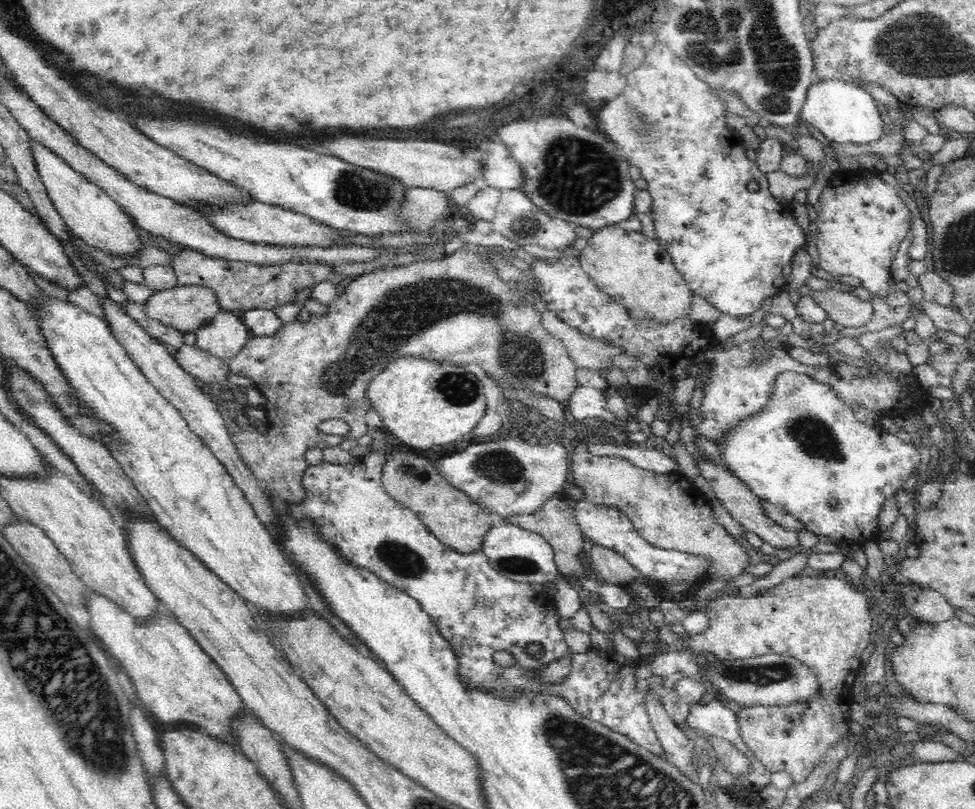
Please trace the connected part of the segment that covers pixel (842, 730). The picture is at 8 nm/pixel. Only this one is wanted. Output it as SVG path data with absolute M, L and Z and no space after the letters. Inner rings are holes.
M820 576L793 577L780 582L761 595L750 598L740 595L717 597L705 602L708 608L706 614L709 626L702 634L686 633L683 629L679 629L679 639L682 640L687 650L707 654L709 658L736 660L763 654L780 654L797 658L810 667L818 680L820 694L798 703L745 706L736 712L740 735L749 750L771 773L784 770L791 775L795 783L804 782L814 766L825 757L825 752L848 734L848 723L851 721L848 708L854 702L853 687L861 668L860 659L870 644L872 632L870 600L864 593L855 590L854 584L855 582L849 578L840 580L840 578L827 578L826 576L824 578Z

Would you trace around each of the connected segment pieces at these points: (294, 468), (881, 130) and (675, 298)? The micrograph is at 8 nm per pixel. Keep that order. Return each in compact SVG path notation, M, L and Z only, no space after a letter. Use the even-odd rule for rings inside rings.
M466 244L456 249L452 254L445 255L442 259L436 260L418 260L411 259L403 262L400 266L380 266L376 270L359 276L351 283L348 284L343 294L337 296L328 304L328 312L321 317L315 317L310 315L310 319L306 322L299 322L297 320L292 322L282 322L282 328L272 334L272 336L254 337L251 336L244 349L236 355L234 358L226 360L230 372L252 378L254 386L256 386L261 394L266 397L265 412L269 417L269 431L266 435L261 434L256 428L245 428L239 432L234 433L231 439L236 445L239 454L243 458L243 461L256 475L258 484L265 488L265 490L271 495L274 500L287 500L292 505L296 506L306 498L306 489L302 484L302 476L304 474L305 463L304 454L306 450L314 447L321 449L328 448L333 445L338 445L343 440L358 440L361 436L367 433L367 426L364 418L366 418L367 411L362 408L362 400L366 397L367 386L369 382L377 375L381 370L384 370L385 366L388 366L389 362L396 360L398 357L416 357L423 359L432 359L433 361L453 360L460 365L469 365L476 363L482 370L488 373L490 378L493 378L500 388L509 388L510 390L516 390L517 387L530 388L532 392L537 392L542 396L553 398L561 403L568 400L575 388L579 386L576 381L576 368L577 364L572 360L566 345L563 340L558 340L556 336L548 332L542 324L541 313L536 311L532 307L532 300L526 297L521 298L518 294L518 290L515 283L512 281L502 281L499 278L498 272L490 263L486 262L486 256L490 253L496 254L499 257L505 259L507 262L511 261L510 254L506 253L501 246L490 246L490 248L484 248L483 246L476 246L475 244ZM329 418L342 418L344 422L350 426L349 432L344 436L330 435L324 433L318 429L318 424L328 420Z
M820 81L808 89L801 120L808 121L830 143L869 144L885 136L886 118L882 107L864 89L842 81Z
M614 225L605 226L595 230L589 244L576 255L590 279L614 301L624 305L632 319L656 319L669 323L689 316L694 291L674 266L668 251L656 239L640 231L627 232Z

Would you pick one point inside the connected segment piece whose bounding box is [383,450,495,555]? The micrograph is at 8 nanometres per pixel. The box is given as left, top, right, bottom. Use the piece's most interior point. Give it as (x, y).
(451, 515)

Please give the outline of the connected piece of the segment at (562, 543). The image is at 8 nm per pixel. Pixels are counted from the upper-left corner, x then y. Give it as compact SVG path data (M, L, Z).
M560 493L549 498L534 514L523 514L518 516L509 516L504 518L506 522L519 526L524 530L530 530L536 534L542 535L546 542L551 544L555 553L556 565L558 571L571 581L578 580L580 577L589 577L589 572L584 568L584 564L578 558L579 552L585 547L585 535L581 531L577 520L575 519L575 507L565 494Z

